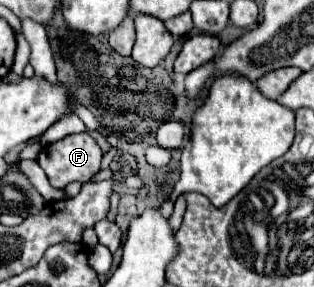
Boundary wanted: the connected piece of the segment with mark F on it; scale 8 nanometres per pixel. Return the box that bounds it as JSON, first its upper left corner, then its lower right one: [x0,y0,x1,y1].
[37,132,101,188]

